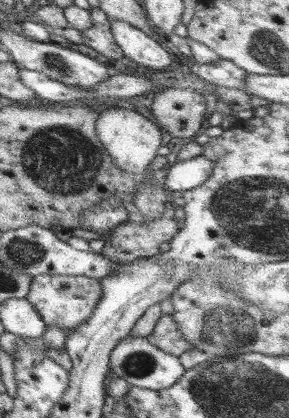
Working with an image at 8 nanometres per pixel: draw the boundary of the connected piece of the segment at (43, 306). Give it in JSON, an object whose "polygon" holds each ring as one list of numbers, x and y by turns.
{"polygon":[[36,275,32,277,28,294,23,299,40,315,45,327,58,325,66,335,70,328,80,325,92,315,92,309,100,301,100,291,100,281,96,279,84,276]]}

